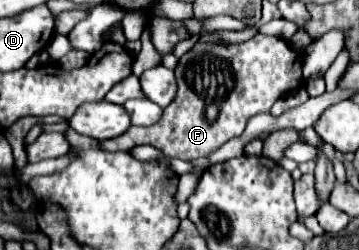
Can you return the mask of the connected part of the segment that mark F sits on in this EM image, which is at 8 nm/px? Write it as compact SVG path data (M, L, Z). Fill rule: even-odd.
M254 35L252 39L244 43L230 43L230 45L218 45L218 43L196 43L178 63L176 67L176 79L178 79L178 95L164 109L162 119L154 127L130 127L126 133L110 139L110 141L98 141L100 149L106 151L130 151L134 145L152 145L158 151L162 151L166 157L176 157L182 161L192 161L198 157L208 157L216 149L220 149L226 141L240 137L244 133L246 121L256 113L268 113L270 107L284 95L298 87L302 87L302 57L296 49L286 45L284 39L278 37L266 37L266 35Z

